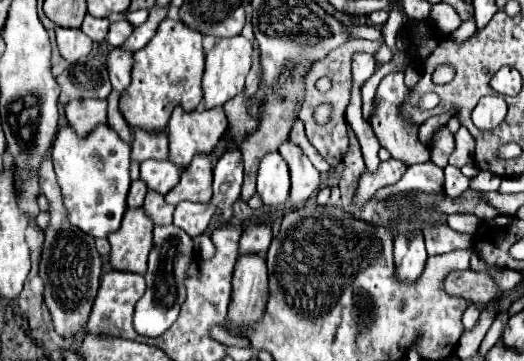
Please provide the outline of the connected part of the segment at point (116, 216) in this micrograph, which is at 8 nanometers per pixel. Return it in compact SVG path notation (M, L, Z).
M64 124L54 138L52 160L70 224L94 238L116 232L126 212L124 200L130 188L130 144L108 124L98 124L86 136L78 136L70 124Z

